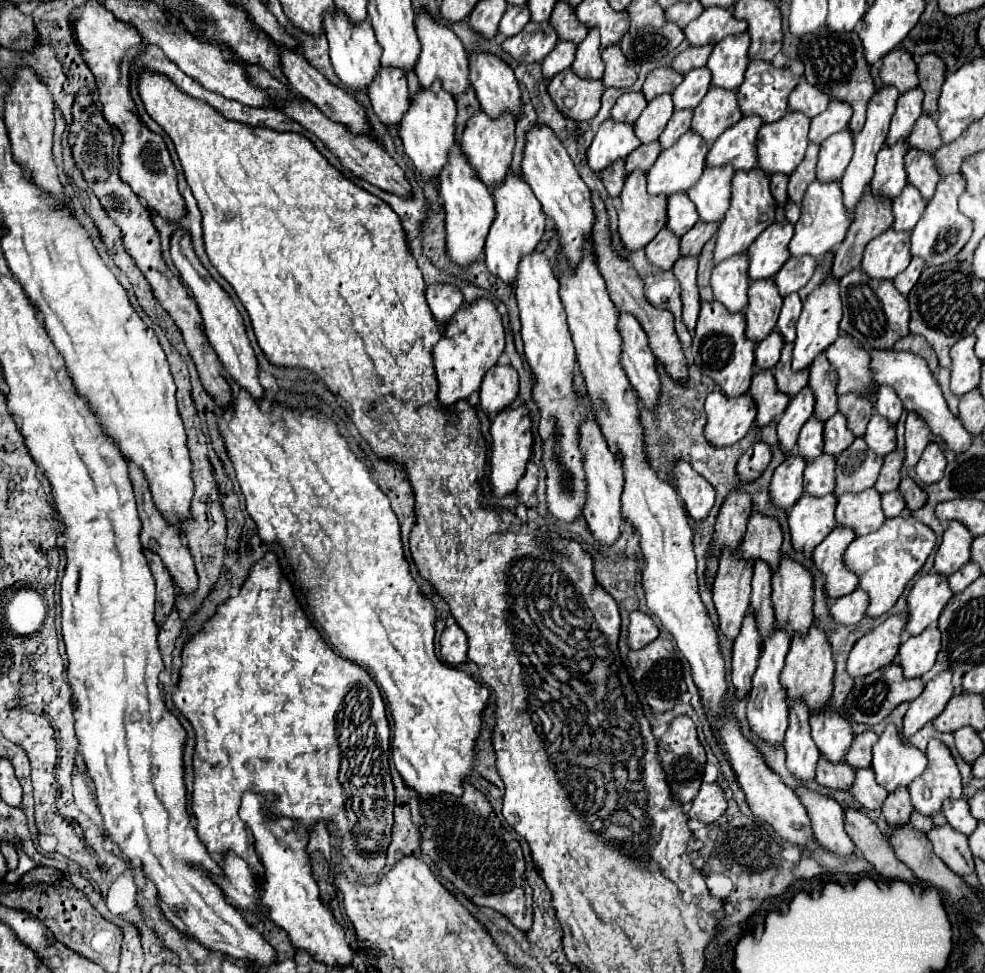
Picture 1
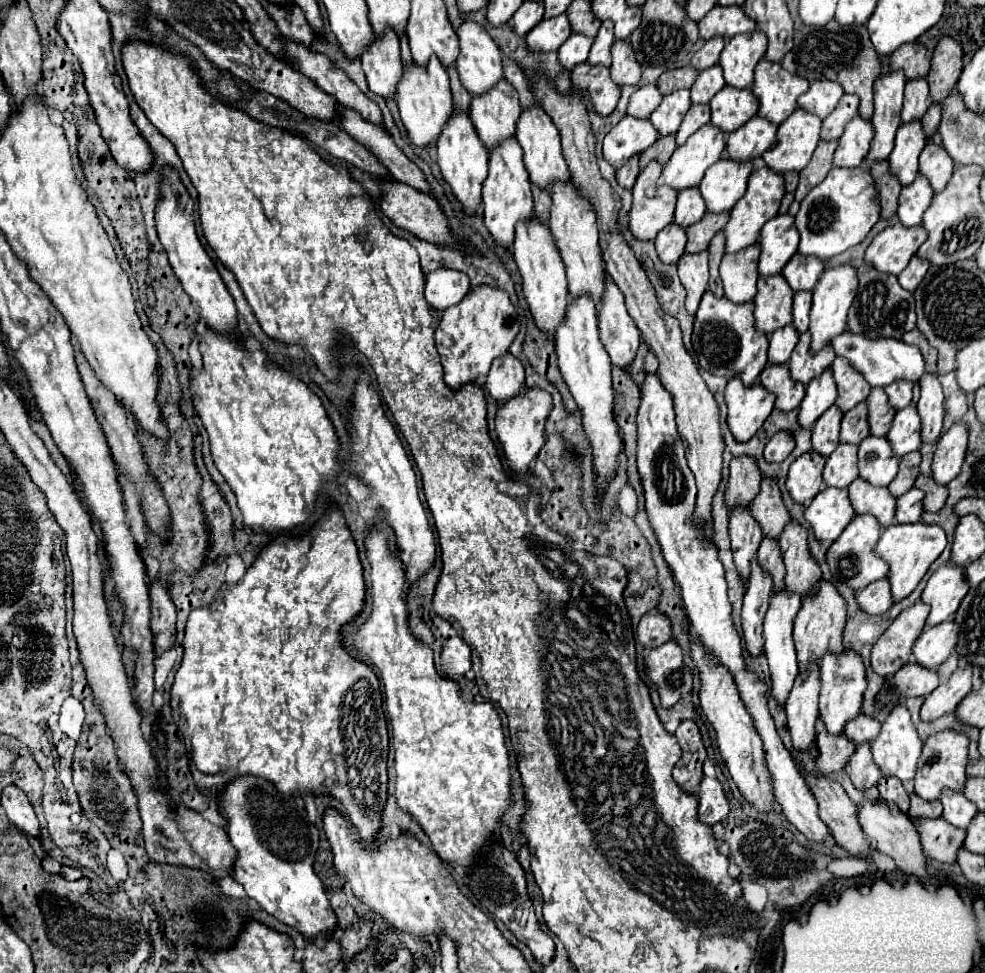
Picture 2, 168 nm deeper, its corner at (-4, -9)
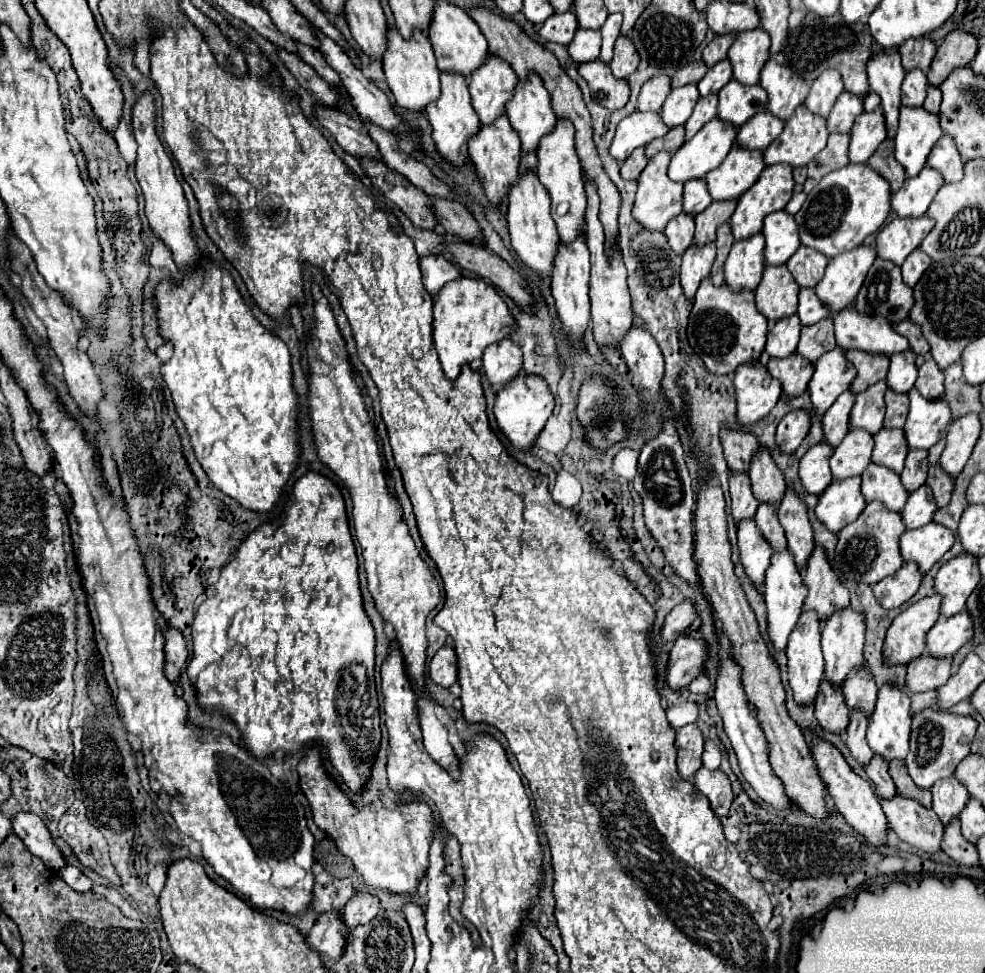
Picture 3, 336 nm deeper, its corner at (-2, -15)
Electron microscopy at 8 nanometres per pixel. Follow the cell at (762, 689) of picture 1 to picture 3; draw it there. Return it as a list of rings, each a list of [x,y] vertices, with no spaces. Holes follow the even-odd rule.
[[[788,549],[774,551],[770,559],[770,567],[766,571],[764,581],[764,599],[768,607],[768,635],[776,649],[784,649],[788,643],[788,635],[796,625],[796,619],[802,613],[802,603],[806,599],[806,585],[802,583],[802,575],[794,563],[794,555]]]

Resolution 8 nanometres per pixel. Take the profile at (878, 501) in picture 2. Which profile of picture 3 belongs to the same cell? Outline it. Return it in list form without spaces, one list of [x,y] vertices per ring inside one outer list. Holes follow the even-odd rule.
[[[870,463],[862,473],[862,493],[868,501],[882,501],[890,511],[902,511],[908,491],[900,483],[900,475],[888,471],[888,467],[880,467]]]

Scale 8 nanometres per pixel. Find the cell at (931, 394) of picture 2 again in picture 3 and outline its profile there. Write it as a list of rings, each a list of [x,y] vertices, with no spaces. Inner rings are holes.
[[[928,357],[920,367],[914,387],[924,399],[938,399],[944,395],[944,371],[936,365],[932,357]]]

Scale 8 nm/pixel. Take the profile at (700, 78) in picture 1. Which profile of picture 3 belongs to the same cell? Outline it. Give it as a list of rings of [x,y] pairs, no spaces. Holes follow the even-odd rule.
[[[728,59],[716,63],[714,67],[708,69],[708,73],[704,75],[704,79],[698,83],[700,95],[710,95],[710,93],[718,93],[728,81],[732,79],[732,65]]]

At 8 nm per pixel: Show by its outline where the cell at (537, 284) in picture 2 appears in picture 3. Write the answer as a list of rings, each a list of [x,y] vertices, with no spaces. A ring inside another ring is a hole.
[[[534,171],[520,173],[516,183],[510,187],[508,193],[508,227],[512,237],[512,247],[530,269],[534,269],[540,277],[550,279],[552,273],[552,259],[558,247],[558,231],[556,223],[550,215],[550,195],[540,183]]]

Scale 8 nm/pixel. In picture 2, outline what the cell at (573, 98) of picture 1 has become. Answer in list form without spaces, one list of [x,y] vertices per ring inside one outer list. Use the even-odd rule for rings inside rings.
[[[582,63],[570,73],[572,89],[578,93],[588,91],[590,101],[594,103],[594,111],[600,117],[606,117],[614,111],[614,105],[620,97],[620,87],[610,79],[610,71],[606,67],[592,67]]]

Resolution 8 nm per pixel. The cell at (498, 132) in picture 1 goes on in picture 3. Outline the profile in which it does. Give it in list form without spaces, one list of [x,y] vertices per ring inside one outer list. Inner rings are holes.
[[[488,53],[486,61],[472,71],[468,77],[468,89],[472,107],[478,113],[482,125],[492,123],[504,113],[504,105],[512,97],[516,83],[518,77],[510,63],[492,53]]]

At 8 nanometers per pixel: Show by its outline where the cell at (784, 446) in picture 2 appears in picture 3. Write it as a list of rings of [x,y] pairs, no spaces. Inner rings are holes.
[[[806,409],[790,411],[778,425],[776,443],[784,453],[794,453],[810,429],[810,413]]]

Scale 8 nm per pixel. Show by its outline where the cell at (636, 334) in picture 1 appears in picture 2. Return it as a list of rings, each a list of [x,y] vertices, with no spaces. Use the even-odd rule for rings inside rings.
[[[606,279],[606,301],[598,313],[598,329],[612,365],[630,367],[640,347],[640,331],[626,311],[620,289],[610,279]]]

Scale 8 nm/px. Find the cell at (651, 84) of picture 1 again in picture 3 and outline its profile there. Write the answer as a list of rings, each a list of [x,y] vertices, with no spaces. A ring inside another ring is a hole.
[[[696,61],[696,63],[688,63],[686,67],[680,67],[676,71],[676,75],[672,77],[672,87],[682,87],[688,83],[698,83],[704,75],[706,75],[708,67],[704,61]]]

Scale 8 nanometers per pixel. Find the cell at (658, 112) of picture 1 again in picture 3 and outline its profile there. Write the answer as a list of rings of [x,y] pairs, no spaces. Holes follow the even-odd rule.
[[[684,85],[684,87],[672,89],[660,111],[664,123],[668,127],[684,125],[688,121],[688,117],[692,115],[692,109],[694,109],[698,97],[700,97],[700,93],[698,93],[696,85]]]

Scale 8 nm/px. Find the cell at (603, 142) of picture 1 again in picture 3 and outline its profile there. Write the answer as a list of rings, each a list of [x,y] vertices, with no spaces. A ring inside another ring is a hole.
[[[634,111],[618,123],[610,155],[624,163],[636,147],[646,147],[652,139],[664,137],[668,131],[670,127],[662,121],[660,113]]]

